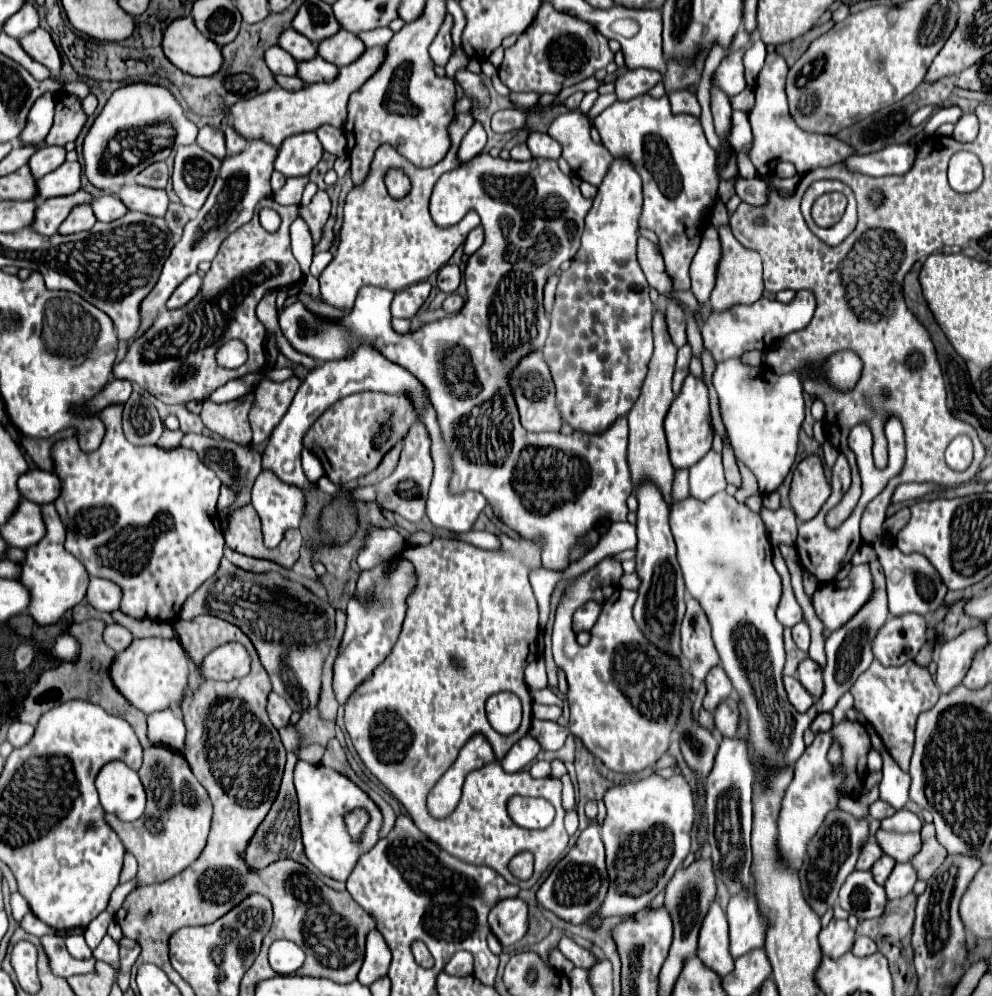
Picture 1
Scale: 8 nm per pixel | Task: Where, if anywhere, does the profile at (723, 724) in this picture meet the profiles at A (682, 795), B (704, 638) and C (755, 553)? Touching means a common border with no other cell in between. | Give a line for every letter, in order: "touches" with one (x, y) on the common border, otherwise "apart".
A: apart
B: apart
C: touches (738, 702)

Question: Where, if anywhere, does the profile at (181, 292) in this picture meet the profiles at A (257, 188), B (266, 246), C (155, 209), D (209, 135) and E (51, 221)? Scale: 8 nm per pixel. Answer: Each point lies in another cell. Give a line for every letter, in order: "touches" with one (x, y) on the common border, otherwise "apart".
A: touches (176, 287)
B: touches (188, 301)
C: apart
D: apart
E: apart

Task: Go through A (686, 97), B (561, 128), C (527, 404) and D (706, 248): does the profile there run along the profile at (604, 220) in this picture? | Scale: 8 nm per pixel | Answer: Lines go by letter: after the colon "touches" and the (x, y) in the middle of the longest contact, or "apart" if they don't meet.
A: apart
B: touches (606, 172)
C: touches (553, 385)
D: apart

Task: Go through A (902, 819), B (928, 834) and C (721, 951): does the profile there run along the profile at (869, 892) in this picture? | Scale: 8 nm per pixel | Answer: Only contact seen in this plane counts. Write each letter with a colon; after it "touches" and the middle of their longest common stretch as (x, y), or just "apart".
A: apart
B: apart
C: apart

